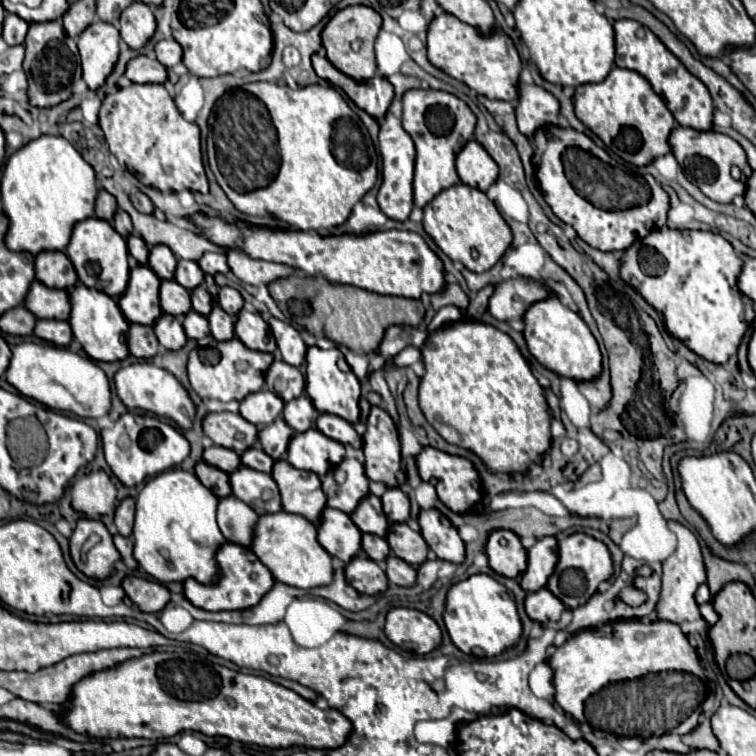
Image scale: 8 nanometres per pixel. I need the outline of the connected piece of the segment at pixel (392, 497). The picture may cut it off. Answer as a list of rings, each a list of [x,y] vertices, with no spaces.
[[[399,487],[387,489],[381,497],[381,503],[383,503],[383,511],[391,523],[407,523],[409,521],[411,503],[409,503],[409,497]]]

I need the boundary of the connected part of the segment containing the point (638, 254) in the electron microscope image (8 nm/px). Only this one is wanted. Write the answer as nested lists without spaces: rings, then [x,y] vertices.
[[[663,227],[651,231],[645,239],[639,239],[637,243],[633,243],[633,247],[627,249],[627,257],[621,263],[621,277],[625,279],[625,283],[631,281],[631,287],[659,311],[659,315],[665,319],[667,331],[673,337],[683,341],[699,357],[719,365],[737,355],[743,335],[749,329],[749,319],[745,315],[747,303],[737,287],[741,267],[743,259],[721,235],[711,231],[673,231],[669,227]]]

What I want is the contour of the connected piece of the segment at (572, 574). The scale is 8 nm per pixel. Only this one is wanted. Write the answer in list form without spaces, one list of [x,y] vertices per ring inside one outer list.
[[[573,533],[559,539],[559,563],[547,583],[547,589],[555,597],[559,597],[565,607],[575,609],[579,605],[585,605],[597,591],[599,583],[607,581],[611,575],[613,575],[613,561],[607,545],[585,533]]]

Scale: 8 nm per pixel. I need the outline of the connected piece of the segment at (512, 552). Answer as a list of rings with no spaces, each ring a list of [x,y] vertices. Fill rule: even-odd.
[[[493,531],[487,541],[489,565],[495,573],[505,577],[519,577],[527,567],[527,549],[521,545],[519,537],[513,531]],[[499,541],[507,541],[501,545]]]

